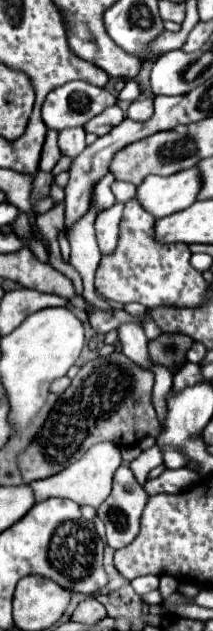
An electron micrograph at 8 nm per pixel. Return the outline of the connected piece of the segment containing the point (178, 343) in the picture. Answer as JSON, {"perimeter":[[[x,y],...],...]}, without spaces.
{"perimeter":[[[161,334],[153,342],[149,342],[149,356],[157,364],[165,364],[171,372],[177,372],[177,362],[185,360],[187,350],[191,348],[193,340],[183,334]]]}

